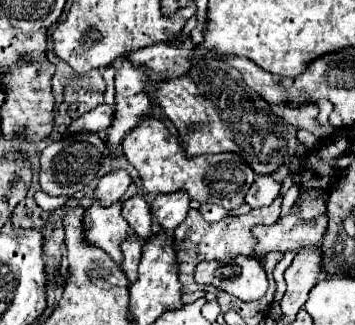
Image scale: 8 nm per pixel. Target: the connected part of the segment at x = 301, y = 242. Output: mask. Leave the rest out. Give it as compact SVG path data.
M297 206L271 226L253 226L251 234L257 240L255 254L269 252L293 252L299 254L301 248L313 248L321 242L323 230L327 228L327 214L321 214L315 222L303 222L297 218Z

